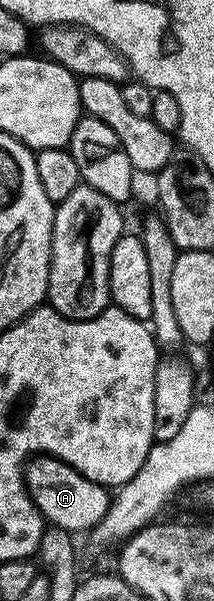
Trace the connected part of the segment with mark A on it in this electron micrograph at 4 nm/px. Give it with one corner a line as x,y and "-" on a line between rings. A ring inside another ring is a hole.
38,454
26,461
24,469
26,489
40,510
43,521
71,534
89,533
104,518
110,506
111,493
102,485
84,478
73,464
66,464
49,454

